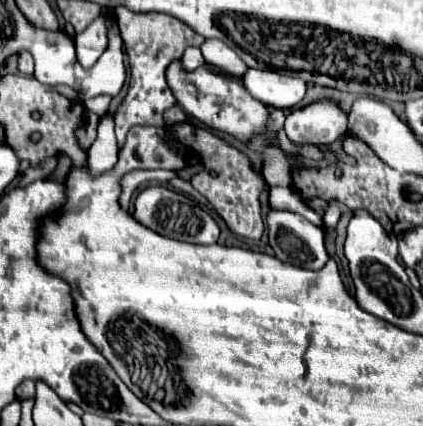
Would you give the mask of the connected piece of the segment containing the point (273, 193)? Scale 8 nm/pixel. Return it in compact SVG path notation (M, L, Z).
M268 186L269 197L268 202L271 209L274 210L292 210L300 216L304 216L306 220L310 220L312 224L320 226L320 216L316 212L312 212L298 196L298 192L293 186Z

